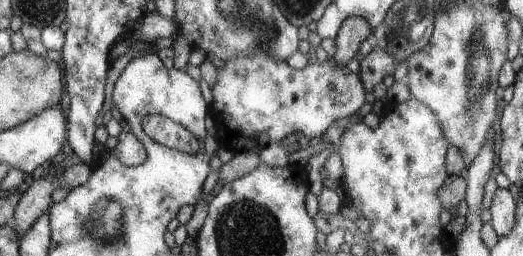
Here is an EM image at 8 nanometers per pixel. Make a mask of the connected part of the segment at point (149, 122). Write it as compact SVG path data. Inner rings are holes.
M159 115L146 116L143 128L154 141L184 153L196 153L202 146L201 140L171 118L164 120Z

